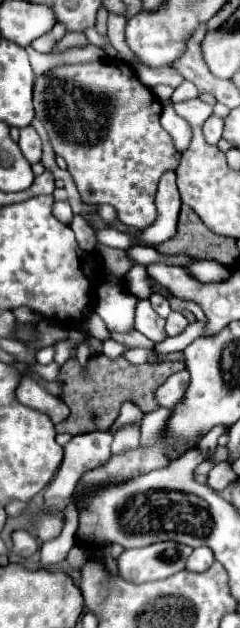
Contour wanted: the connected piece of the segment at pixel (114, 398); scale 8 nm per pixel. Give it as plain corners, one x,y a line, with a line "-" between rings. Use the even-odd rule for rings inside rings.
104,354
100,356
90,356
86,368
80,366
76,358
70,358
62,368
60,368
60,382
64,390
64,402
70,406
70,416
56,424
56,430
68,432
72,436
76,434
86,434
94,430
108,430
114,422
114,418
120,414
120,406
128,400
134,402
144,414
154,412
160,408
160,404
154,398
154,392
160,384
166,382
166,378
174,372
184,370
182,362
158,362
158,364
130,364
124,356
110,360

